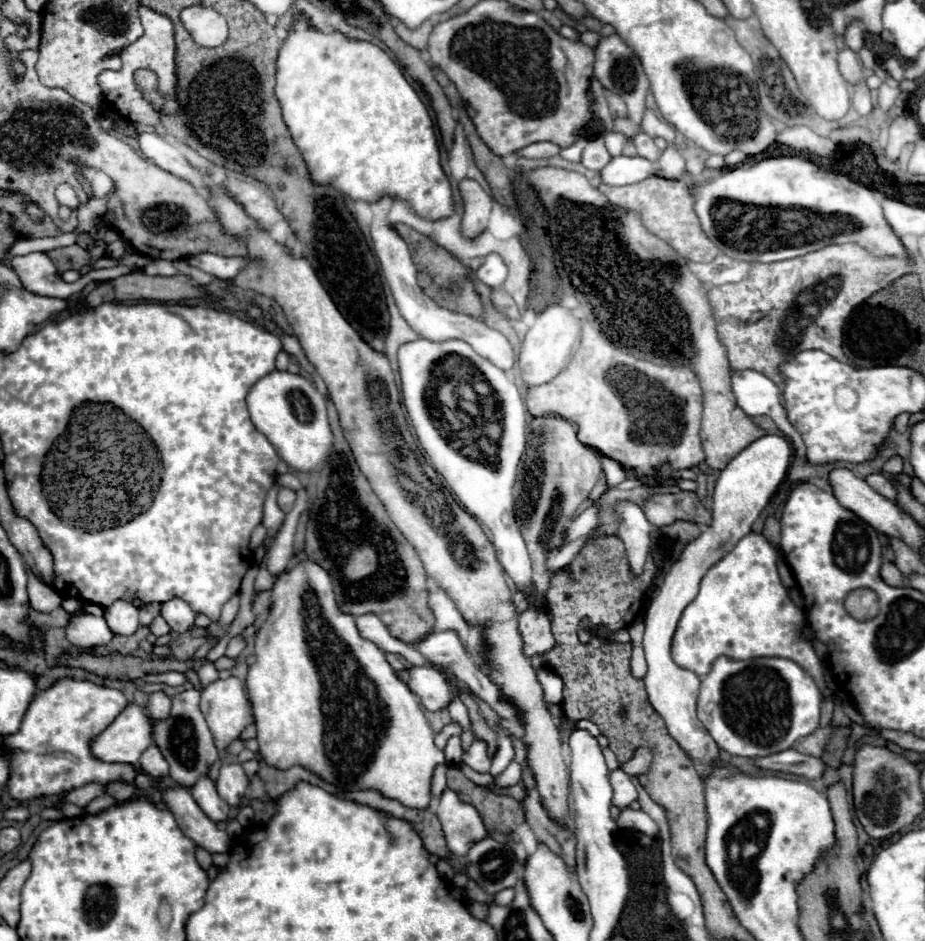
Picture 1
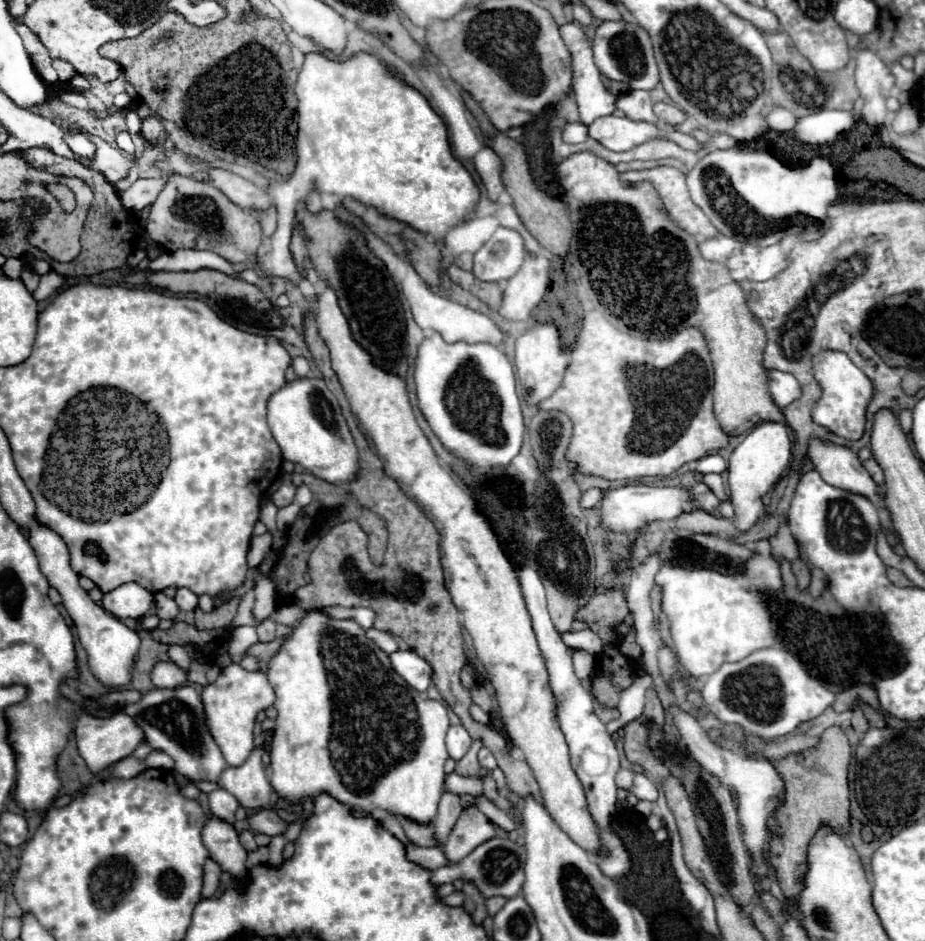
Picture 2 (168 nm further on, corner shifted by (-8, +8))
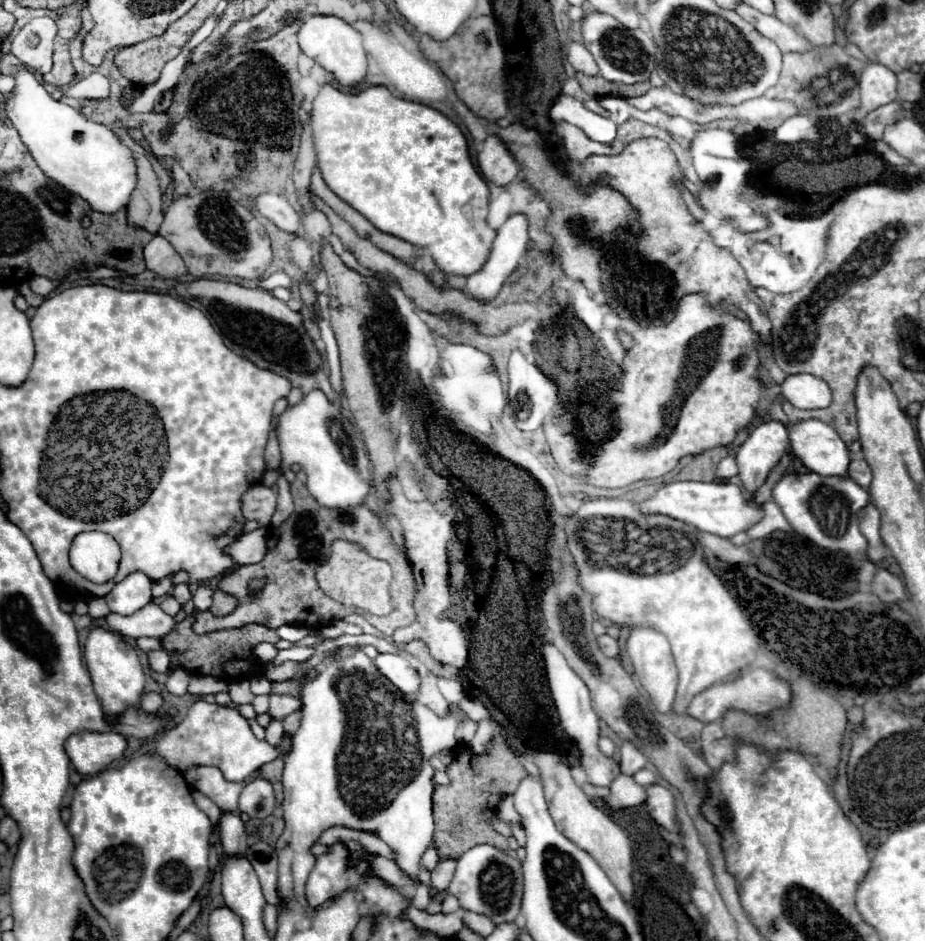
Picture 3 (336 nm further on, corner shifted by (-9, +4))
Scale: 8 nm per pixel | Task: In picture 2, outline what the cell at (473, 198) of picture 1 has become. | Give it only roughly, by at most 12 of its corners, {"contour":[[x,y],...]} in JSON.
{"contour":[[482,147],[474,155],[474,167],[496,201],[504,191],[502,159]]}

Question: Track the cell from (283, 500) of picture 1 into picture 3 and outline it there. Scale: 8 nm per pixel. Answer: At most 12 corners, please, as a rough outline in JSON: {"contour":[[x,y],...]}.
{"contour":[[255,485],[243,495],[243,515],[267,527],[277,493]]}

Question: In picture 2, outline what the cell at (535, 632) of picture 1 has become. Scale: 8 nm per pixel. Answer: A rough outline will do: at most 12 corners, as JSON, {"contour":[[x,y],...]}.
{"contour":[[590,629],[564,633],[564,643],[598,655],[604,641]]}

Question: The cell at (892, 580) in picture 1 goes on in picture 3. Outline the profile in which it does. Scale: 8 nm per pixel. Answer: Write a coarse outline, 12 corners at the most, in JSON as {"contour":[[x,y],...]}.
{"contour":[[879,569],[871,591],[885,603],[907,597],[905,583]]}

